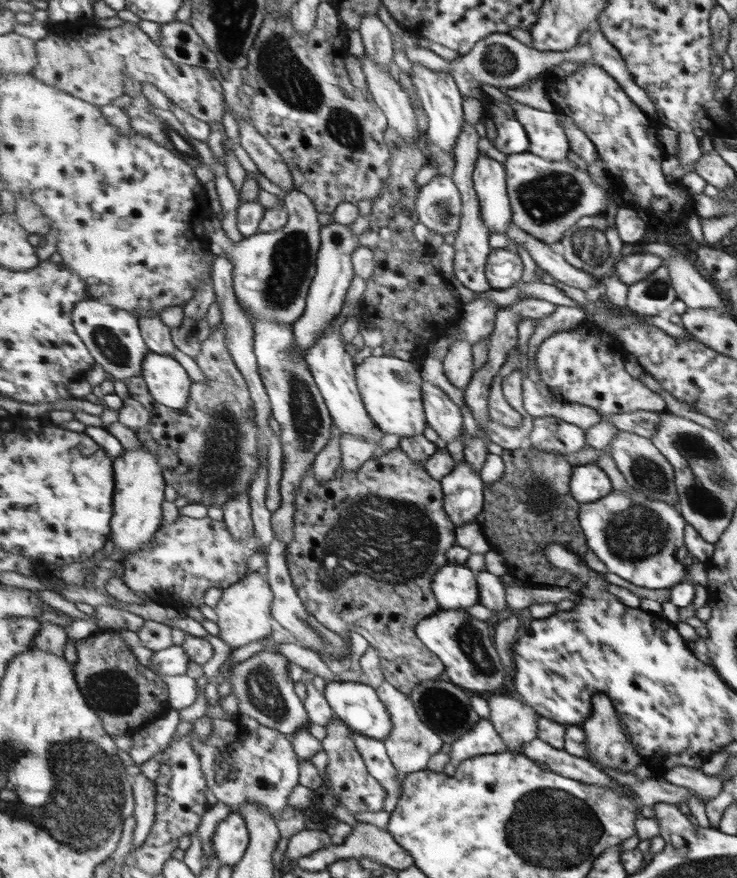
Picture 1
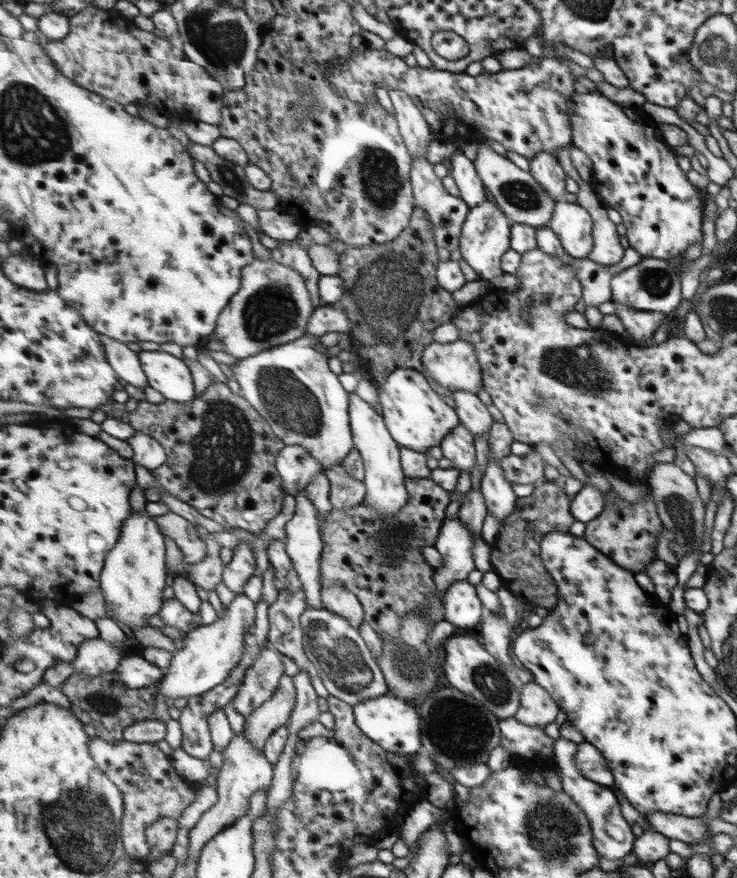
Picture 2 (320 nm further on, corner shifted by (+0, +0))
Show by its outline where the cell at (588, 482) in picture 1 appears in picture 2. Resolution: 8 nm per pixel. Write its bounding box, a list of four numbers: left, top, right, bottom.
[571,483,607,524]

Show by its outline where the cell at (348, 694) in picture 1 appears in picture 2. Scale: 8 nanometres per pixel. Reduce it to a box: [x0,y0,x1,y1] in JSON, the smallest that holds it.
[354,694,422,755]

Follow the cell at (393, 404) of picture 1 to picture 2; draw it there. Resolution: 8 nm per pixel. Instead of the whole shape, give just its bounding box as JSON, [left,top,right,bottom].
[377,370,462,453]

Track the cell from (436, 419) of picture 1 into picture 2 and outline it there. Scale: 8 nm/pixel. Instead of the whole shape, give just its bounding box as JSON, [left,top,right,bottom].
[441,423,477,473]

